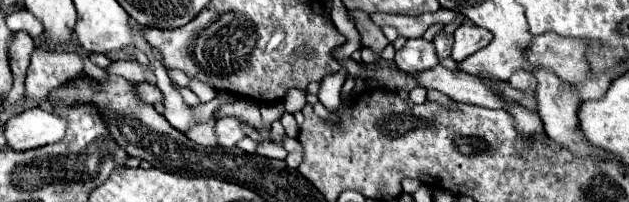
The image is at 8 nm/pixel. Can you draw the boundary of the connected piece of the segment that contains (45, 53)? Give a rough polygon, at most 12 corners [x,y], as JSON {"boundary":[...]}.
{"boundary":[[39,47],[31,55],[25,101],[79,77],[77,53]]}

